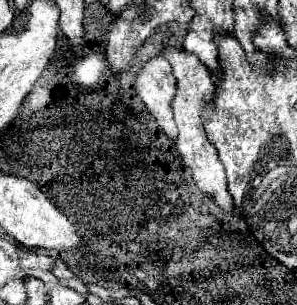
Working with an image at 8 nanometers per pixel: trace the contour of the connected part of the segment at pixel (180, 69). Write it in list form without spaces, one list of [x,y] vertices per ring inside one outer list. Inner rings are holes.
[[[181,46],[165,48],[163,58],[169,60],[169,64],[173,66],[173,76],[177,78],[177,92],[175,92],[175,98],[171,100],[173,112],[175,112],[175,122],[177,122],[177,128],[179,128],[177,150],[179,150],[183,162],[191,168],[193,180],[201,188],[201,192],[211,196],[225,212],[229,212],[231,206],[233,206],[233,198],[227,192],[225,170],[223,170],[223,164],[219,162],[215,146],[205,136],[205,130],[203,130],[203,124],[201,124],[201,106],[203,106],[203,102],[207,102],[213,96],[213,90],[215,90],[209,68],[205,68],[197,60],[197,56],[193,56],[191,52],[185,52]]]

